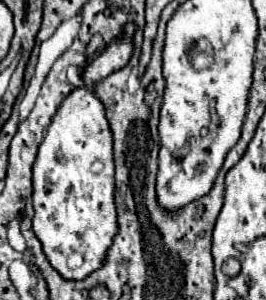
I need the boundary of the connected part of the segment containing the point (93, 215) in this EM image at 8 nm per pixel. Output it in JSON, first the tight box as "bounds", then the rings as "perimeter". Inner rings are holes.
{"bounds":[32,23,136,281],"perimeter":[[[128,23],[124,27],[124,39],[107,44],[106,51],[86,65],[82,73],[82,85],[64,99],[52,117],[34,163],[32,229],[42,243],[46,259],[66,281],[82,281],[100,269],[118,233],[112,131],[106,119],[104,103],[96,97],[94,87],[130,59],[134,29],[136,27]],[[74,253],[82,257],[82,263],[72,269],[68,261]]]}

